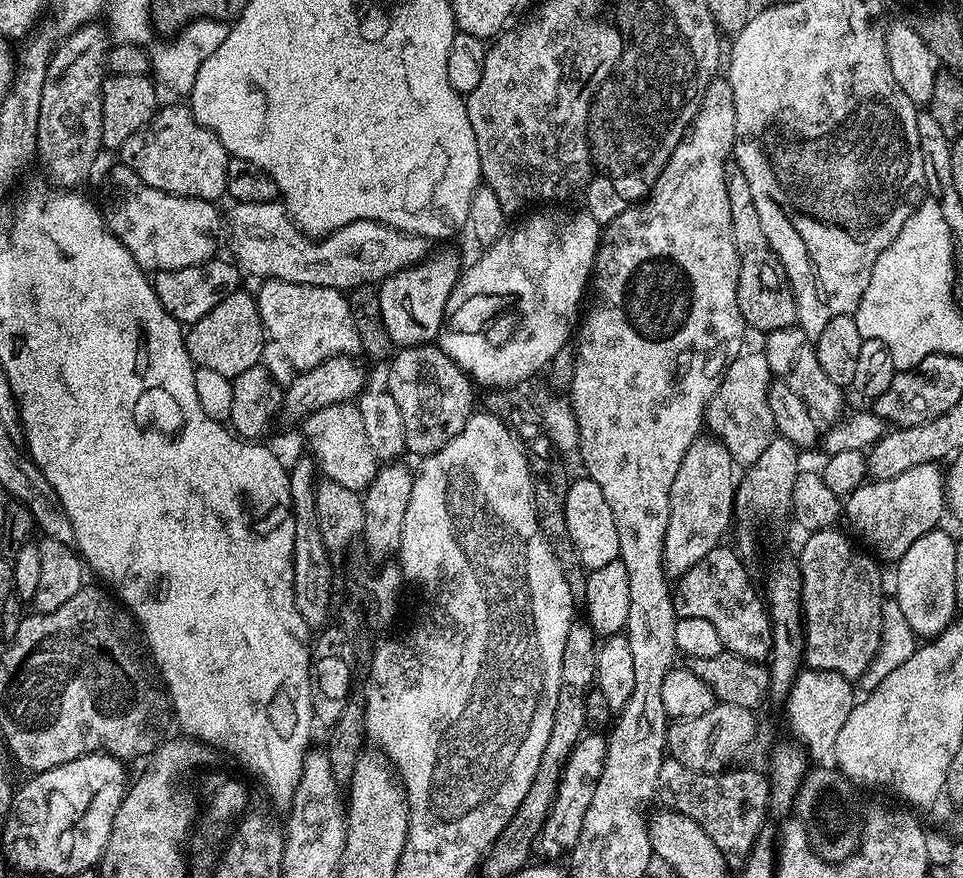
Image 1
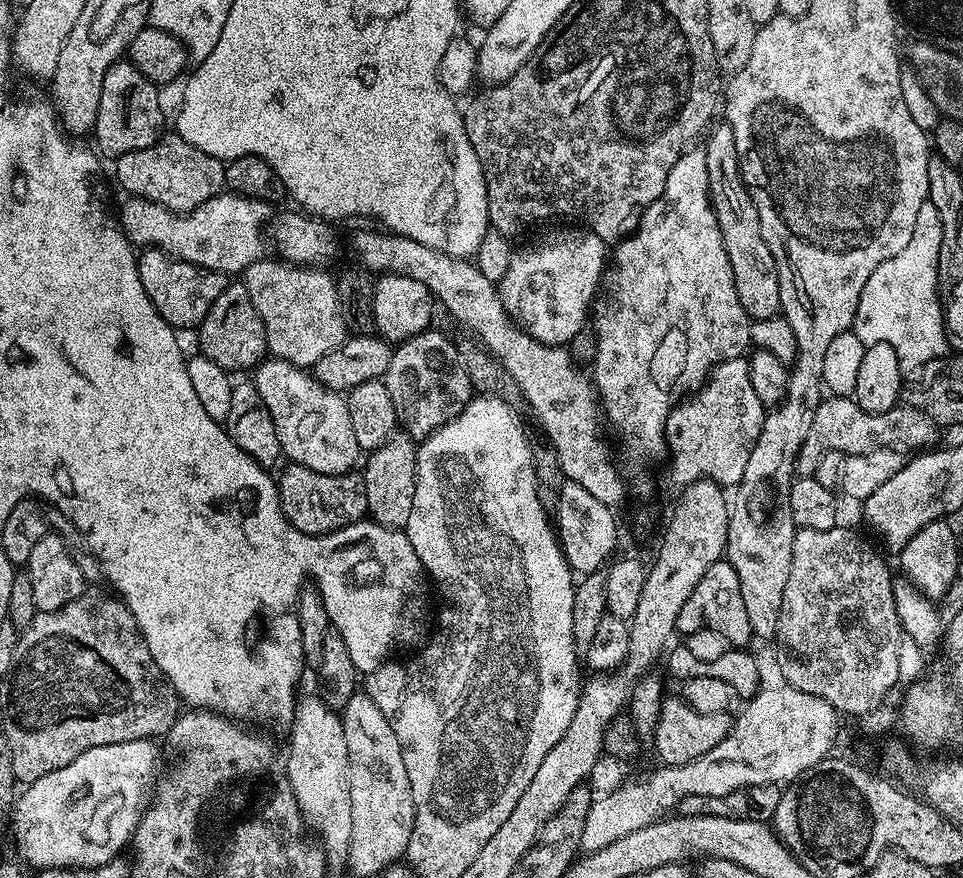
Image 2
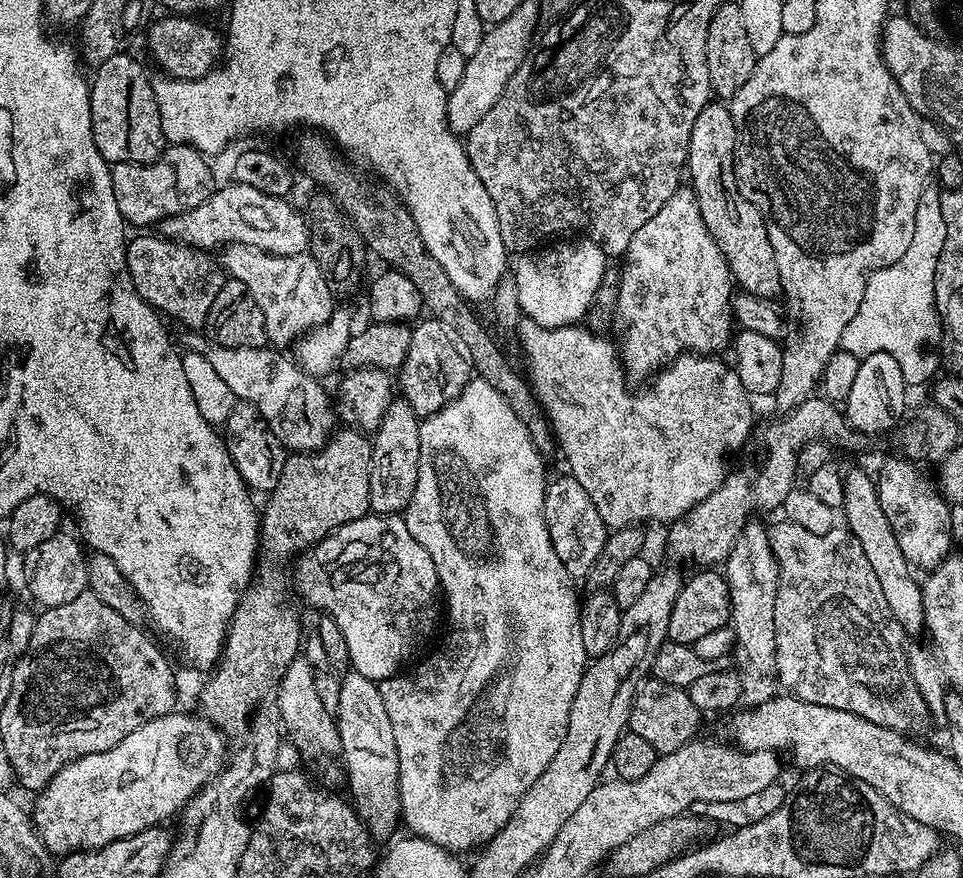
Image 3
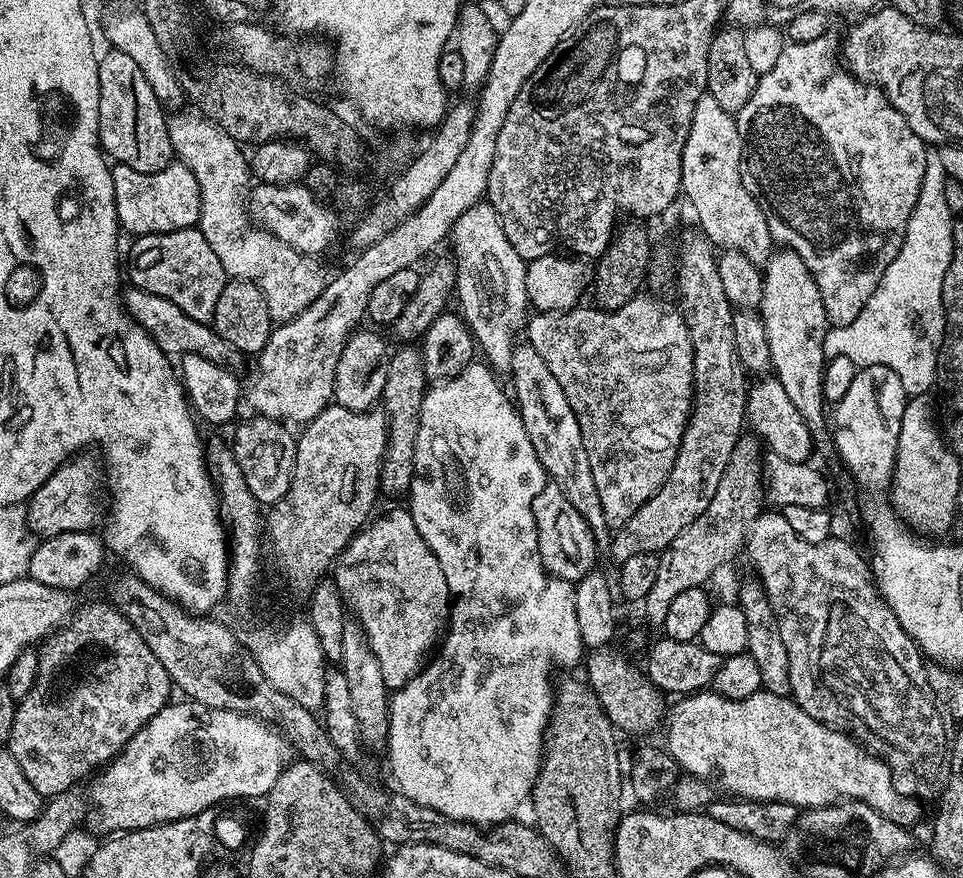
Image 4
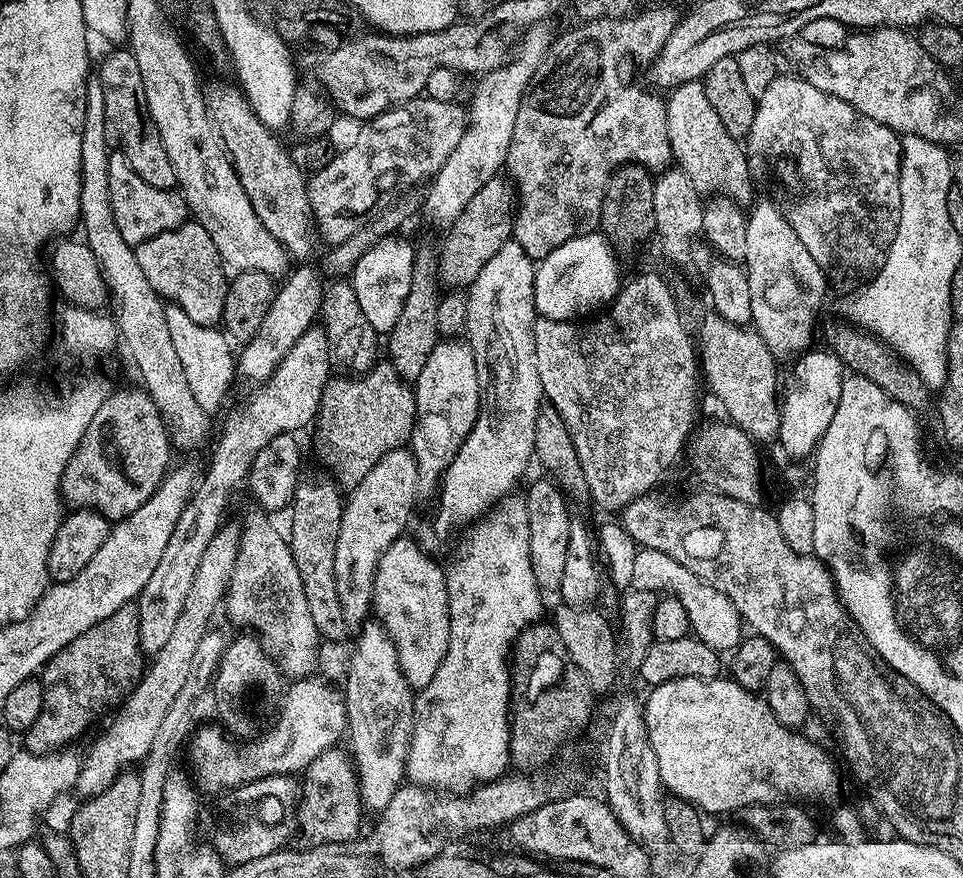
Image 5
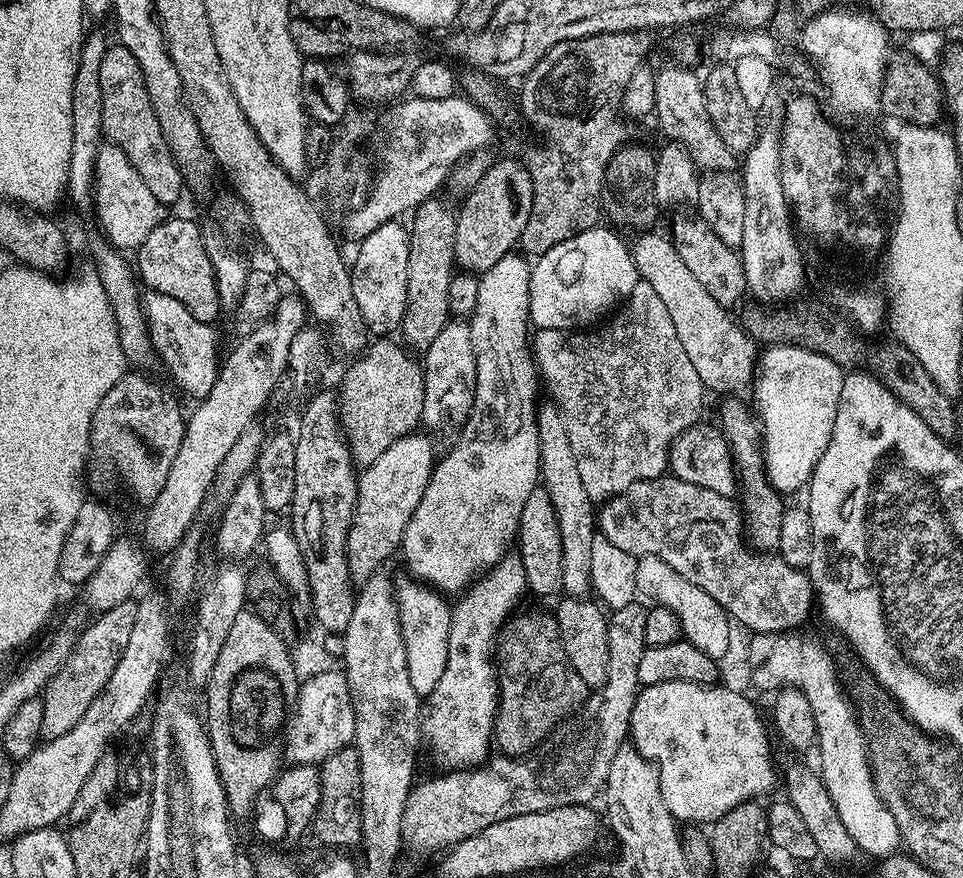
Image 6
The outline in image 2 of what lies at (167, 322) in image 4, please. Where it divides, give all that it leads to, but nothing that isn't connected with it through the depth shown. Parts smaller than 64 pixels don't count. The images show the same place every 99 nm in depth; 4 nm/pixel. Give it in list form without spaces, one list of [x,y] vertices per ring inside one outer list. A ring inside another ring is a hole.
[[[276,357],[262,360],[252,375],[259,397],[270,410],[280,450],[287,461],[326,474],[346,473],[357,467],[362,450],[351,425],[348,401],[341,393],[320,384],[296,364]]]

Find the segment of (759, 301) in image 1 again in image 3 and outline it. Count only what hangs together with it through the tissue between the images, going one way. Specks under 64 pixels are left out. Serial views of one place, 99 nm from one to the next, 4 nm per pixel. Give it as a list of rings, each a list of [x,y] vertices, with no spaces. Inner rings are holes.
[[[709,102],[694,122],[694,134],[690,134],[686,176],[692,193],[696,196],[702,222],[714,238],[718,250],[726,258],[732,279],[743,291],[763,300],[775,301],[781,295],[780,275],[774,262],[774,246],[770,246],[770,234],[766,234],[766,222],[762,214],[738,190],[734,174],[736,153],[736,127],[732,109],[724,102]]]

